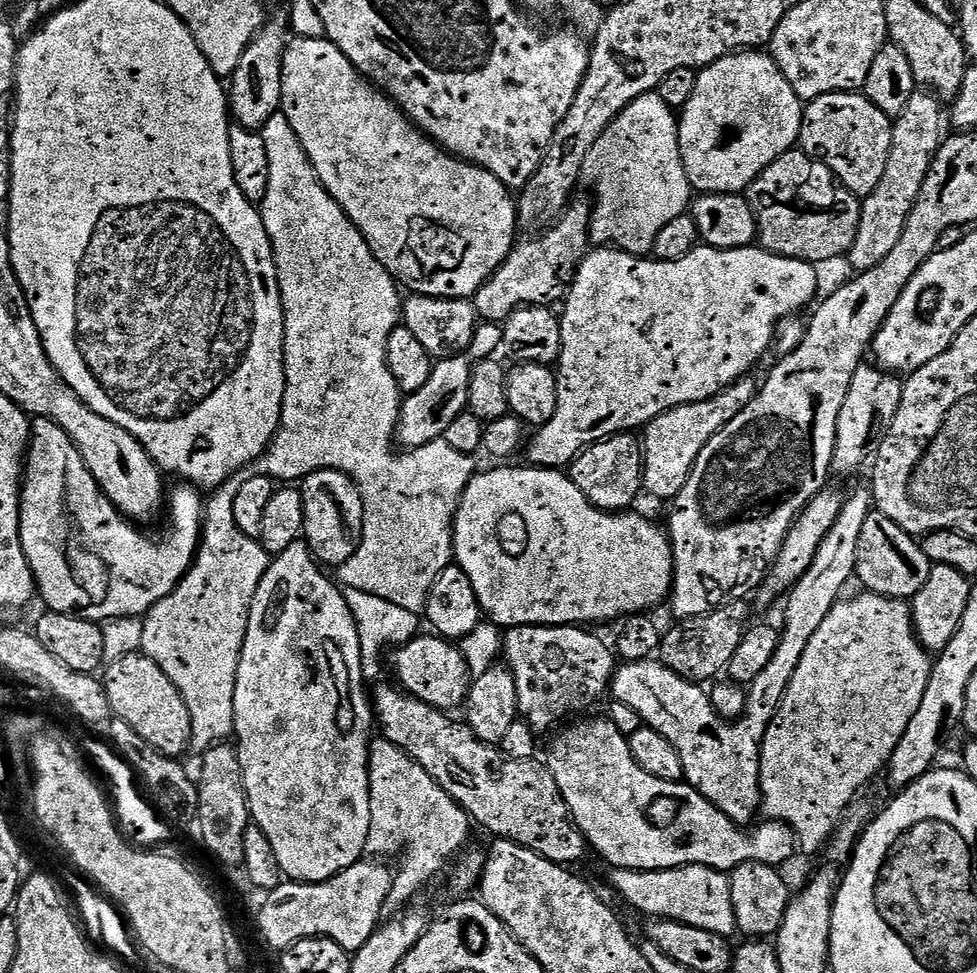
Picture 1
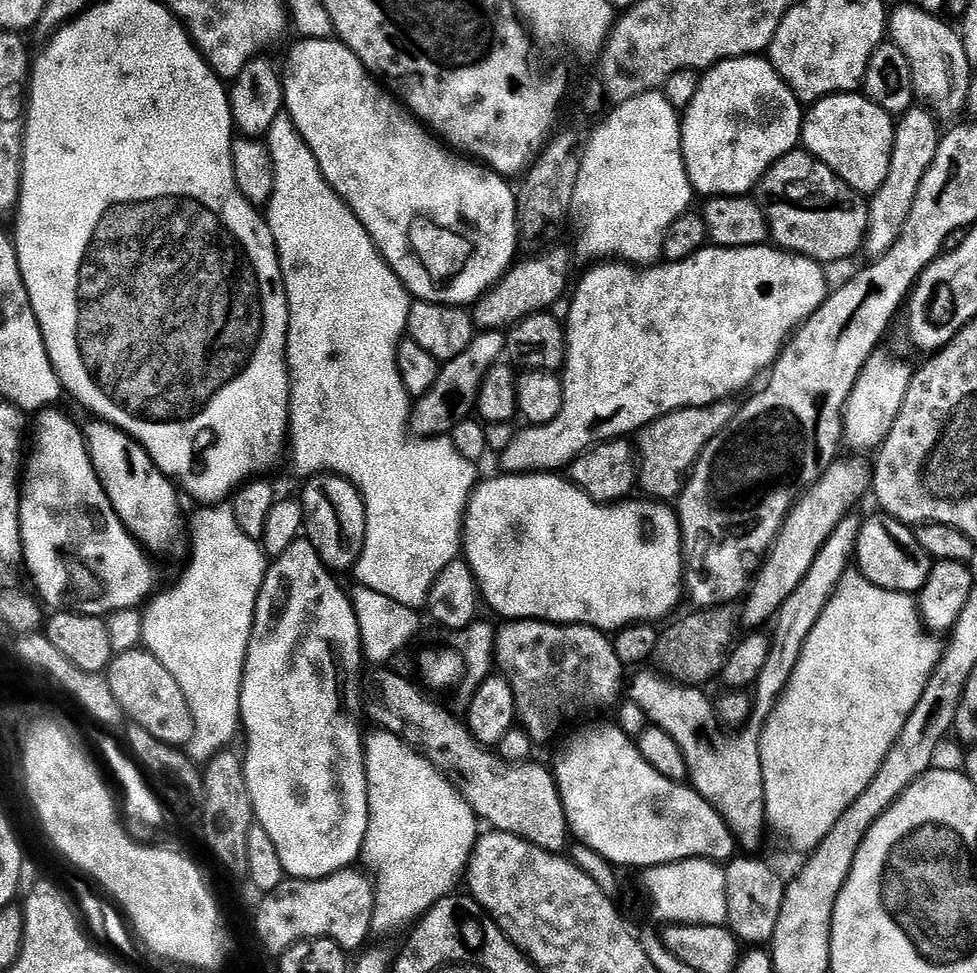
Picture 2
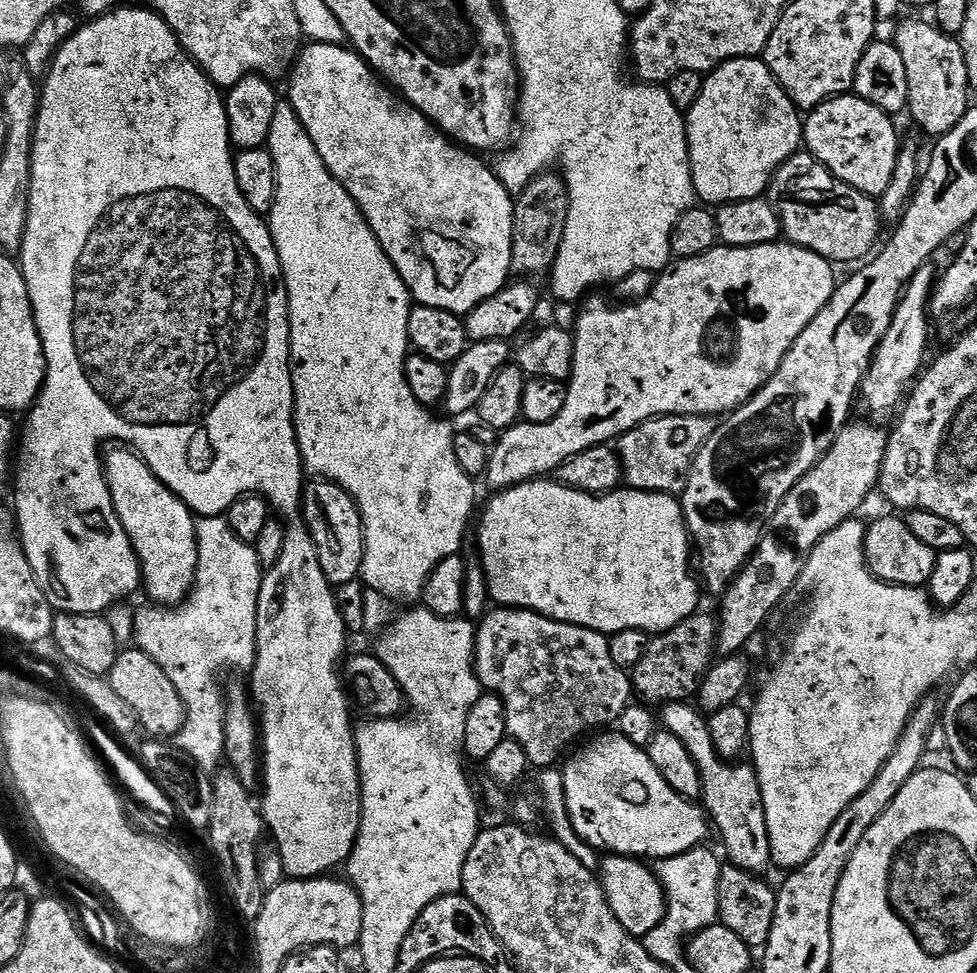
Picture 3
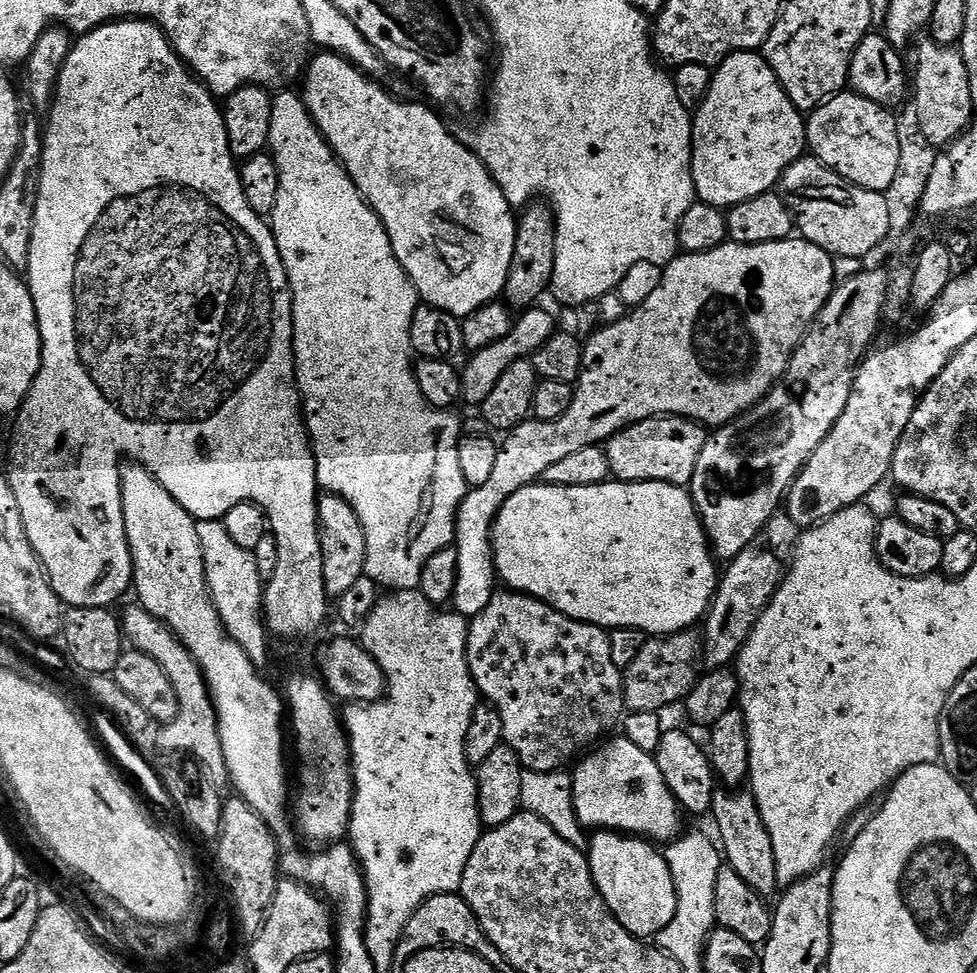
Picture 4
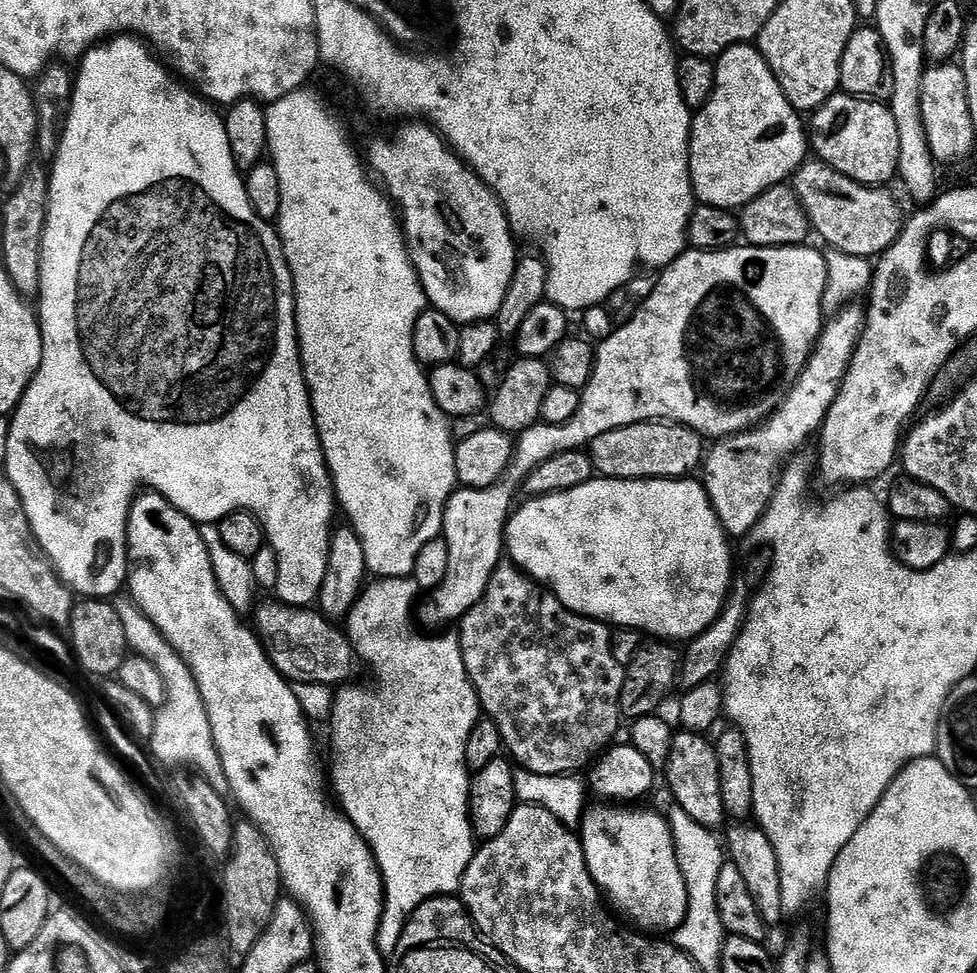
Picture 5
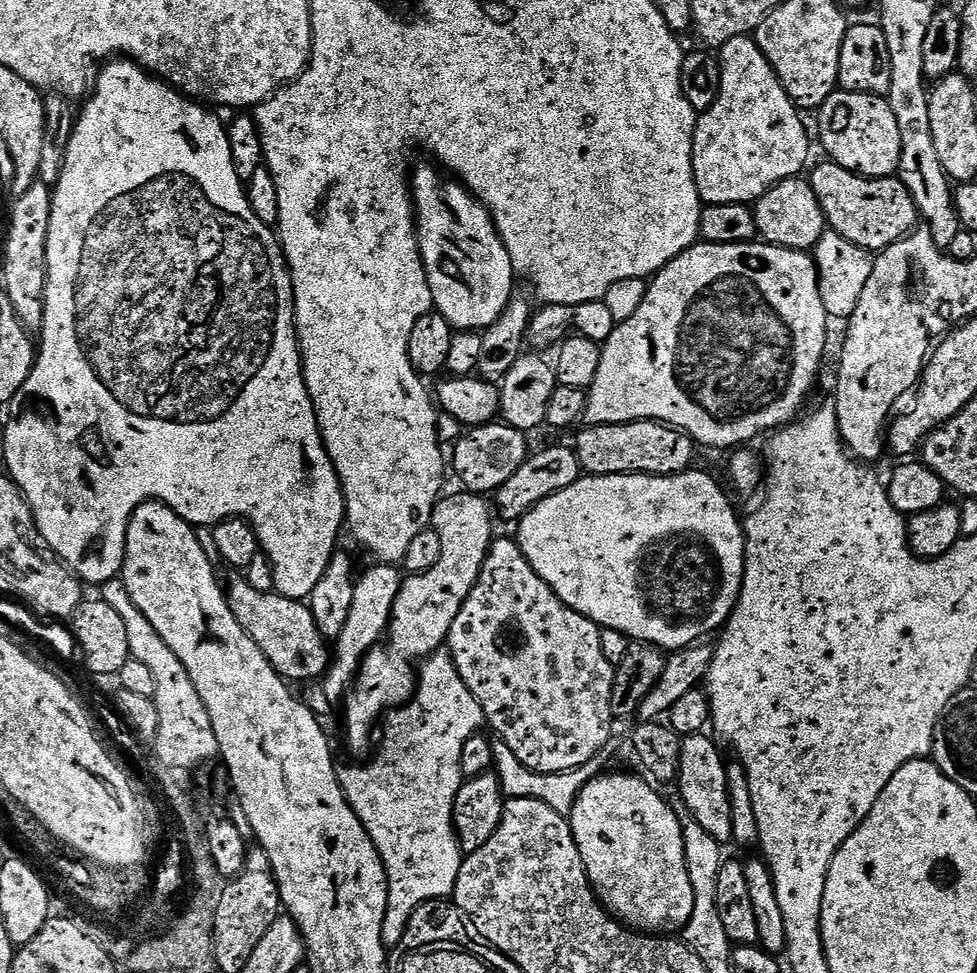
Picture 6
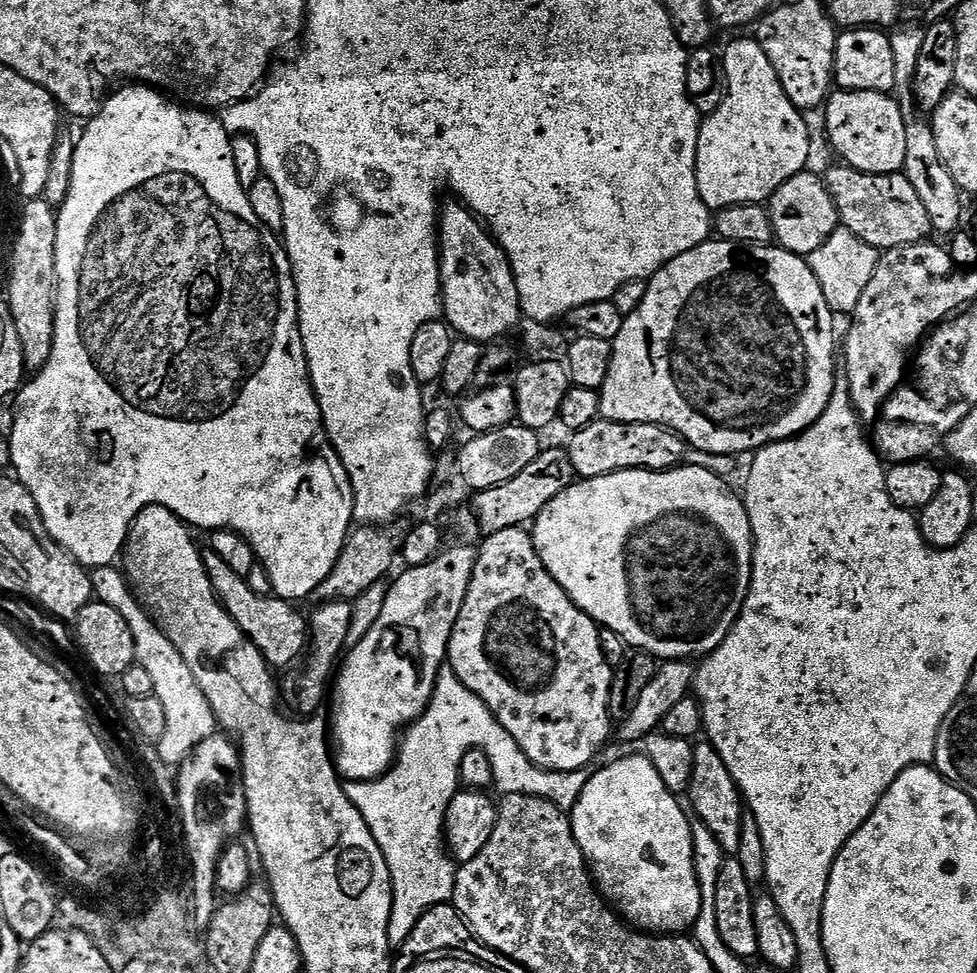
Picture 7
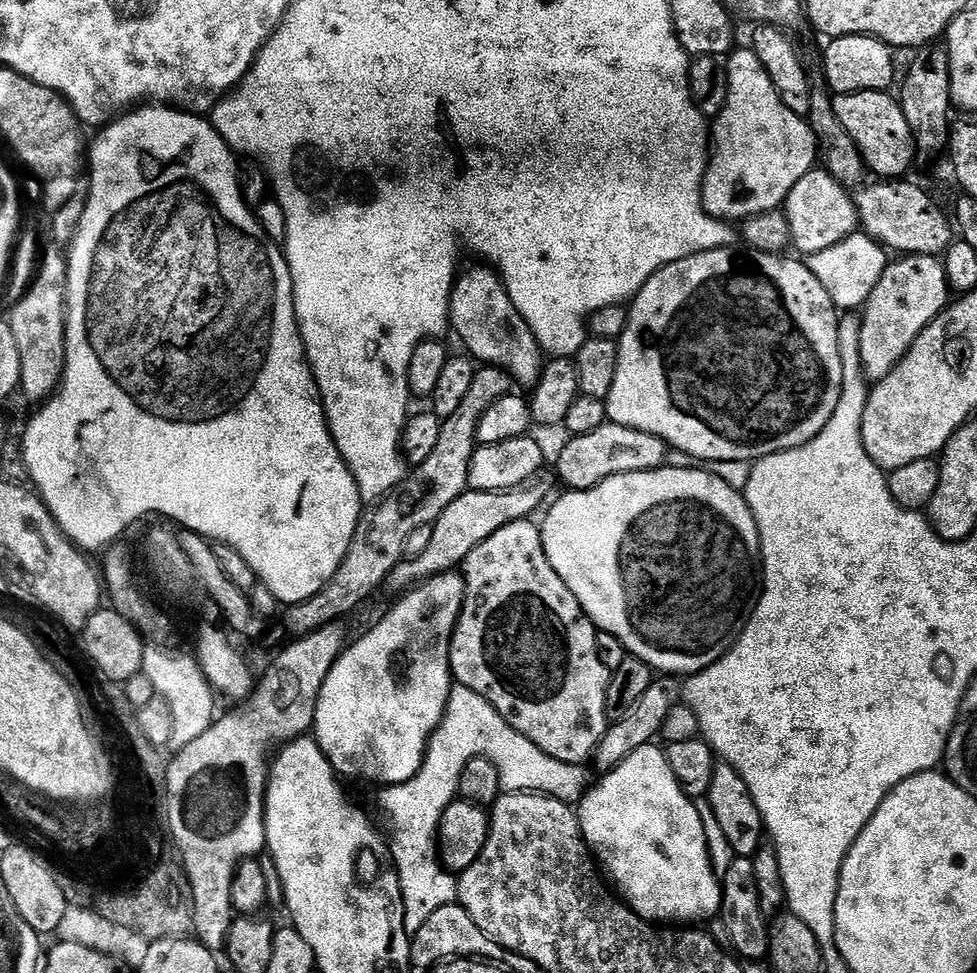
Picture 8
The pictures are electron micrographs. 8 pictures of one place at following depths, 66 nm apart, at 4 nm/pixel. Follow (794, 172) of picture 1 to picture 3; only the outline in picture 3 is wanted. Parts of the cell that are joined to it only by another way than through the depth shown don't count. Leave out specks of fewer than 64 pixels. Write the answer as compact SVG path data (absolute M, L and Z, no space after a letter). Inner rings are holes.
M807 150L797 152L776 171L766 199L776 208L783 235L791 243L832 261L833 265L855 265L877 247L882 225L879 203L842 182Z

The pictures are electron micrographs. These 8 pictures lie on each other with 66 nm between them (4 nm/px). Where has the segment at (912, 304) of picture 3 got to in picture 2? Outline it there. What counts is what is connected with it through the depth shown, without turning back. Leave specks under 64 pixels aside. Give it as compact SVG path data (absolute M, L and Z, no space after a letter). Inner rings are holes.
M881 346L872 351L842 413L844 440L850 447L876 450L884 443L902 410L902 402L906 402L913 371L914 364L892 348Z

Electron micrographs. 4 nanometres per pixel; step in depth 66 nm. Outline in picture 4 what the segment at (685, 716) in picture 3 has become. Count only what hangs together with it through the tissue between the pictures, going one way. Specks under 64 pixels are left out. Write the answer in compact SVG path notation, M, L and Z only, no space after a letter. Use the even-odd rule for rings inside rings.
M720 790L712 799L711 819L716 819L720 827L718 844L722 849L723 859L727 867L737 872L746 884L759 896L772 898L777 895L778 870L774 862L774 846L772 845L772 833L766 830L762 822L762 814L756 805L756 799L748 790Z

